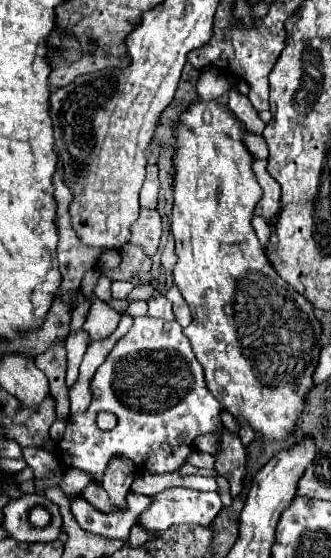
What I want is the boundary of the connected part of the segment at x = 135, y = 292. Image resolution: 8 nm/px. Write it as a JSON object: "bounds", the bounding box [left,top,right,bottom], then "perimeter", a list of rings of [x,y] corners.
{"bounds":[126,285,155,301],"perimeter":[[[145,285],[145,286],[136,286],[131,291],[131,293],[127,296],[126,300],[134,301],[134,300],[145,300],[148,301],[150,298],[155,295],[155,287],[153,285]]]}

